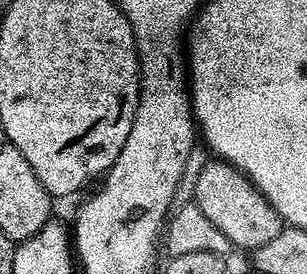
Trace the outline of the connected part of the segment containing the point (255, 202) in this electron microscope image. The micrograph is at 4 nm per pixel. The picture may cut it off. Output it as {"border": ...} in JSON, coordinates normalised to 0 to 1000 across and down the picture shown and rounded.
{"border":[[[707,580],[671,591],[635,657],[629,741],[772,909],[827,916],[837,898],[896,872],[922,832],[919,796],[850,715],[814,650],[765,606]]]}

